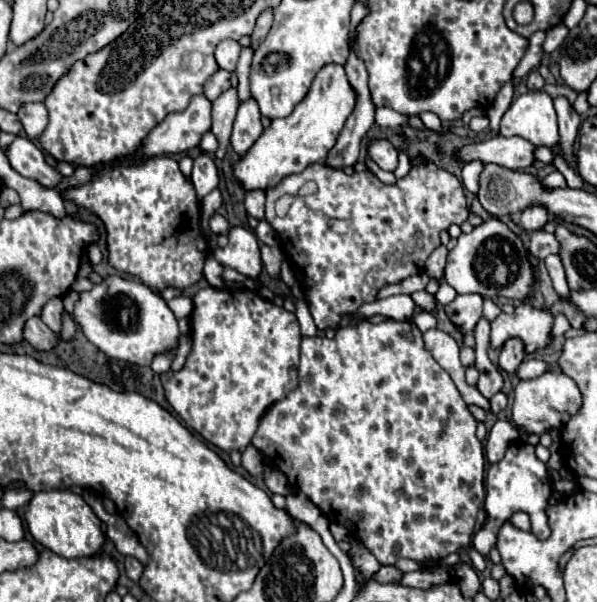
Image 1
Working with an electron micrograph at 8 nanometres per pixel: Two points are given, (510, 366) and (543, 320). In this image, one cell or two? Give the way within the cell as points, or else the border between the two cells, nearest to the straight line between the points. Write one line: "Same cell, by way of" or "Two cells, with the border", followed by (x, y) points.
Two cells, with the border (500, 350), (501, 345), (505, 343), (507, 339), (510, 339), (510, 336), (517, 336), (524, 340), (525, 351), (528, 356)

